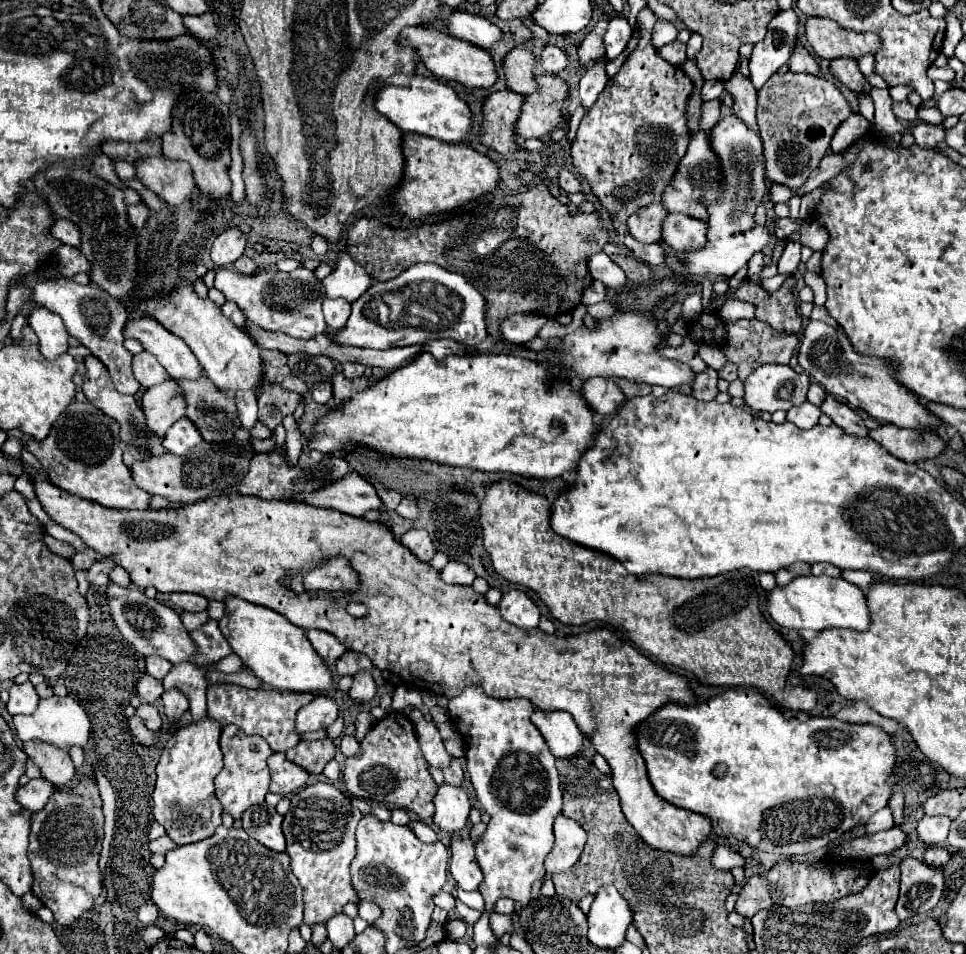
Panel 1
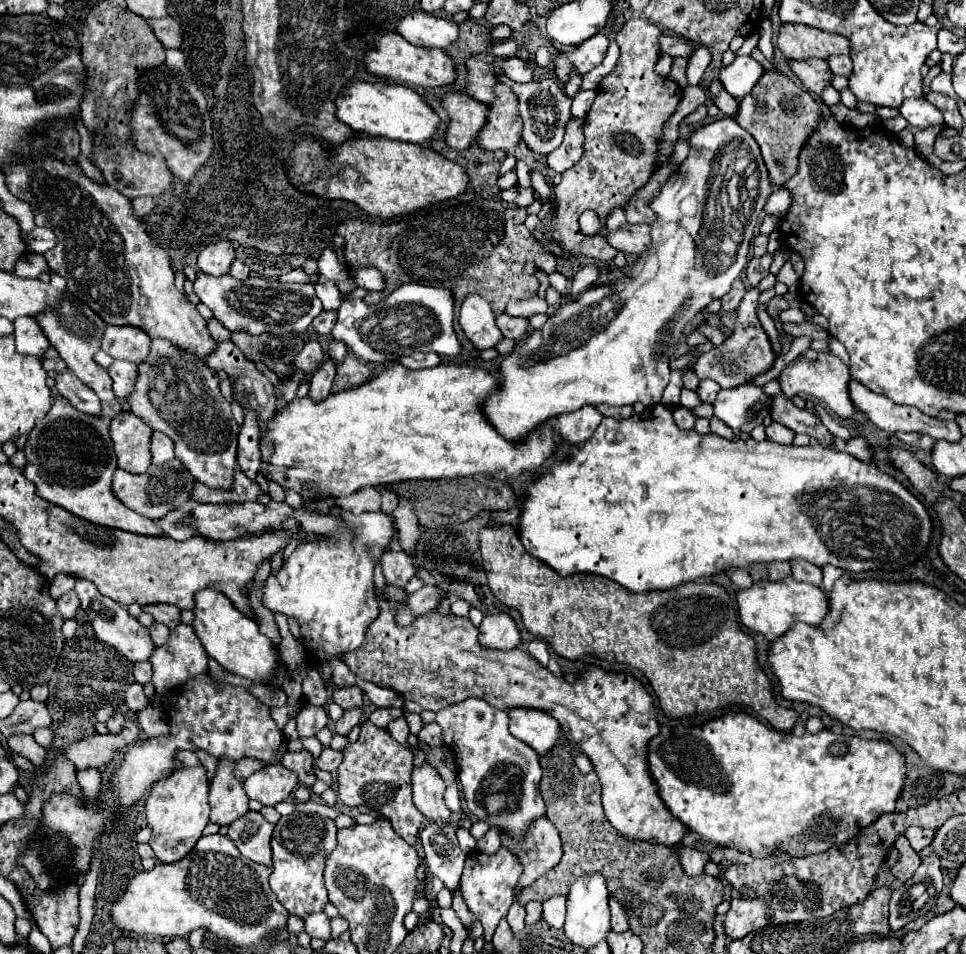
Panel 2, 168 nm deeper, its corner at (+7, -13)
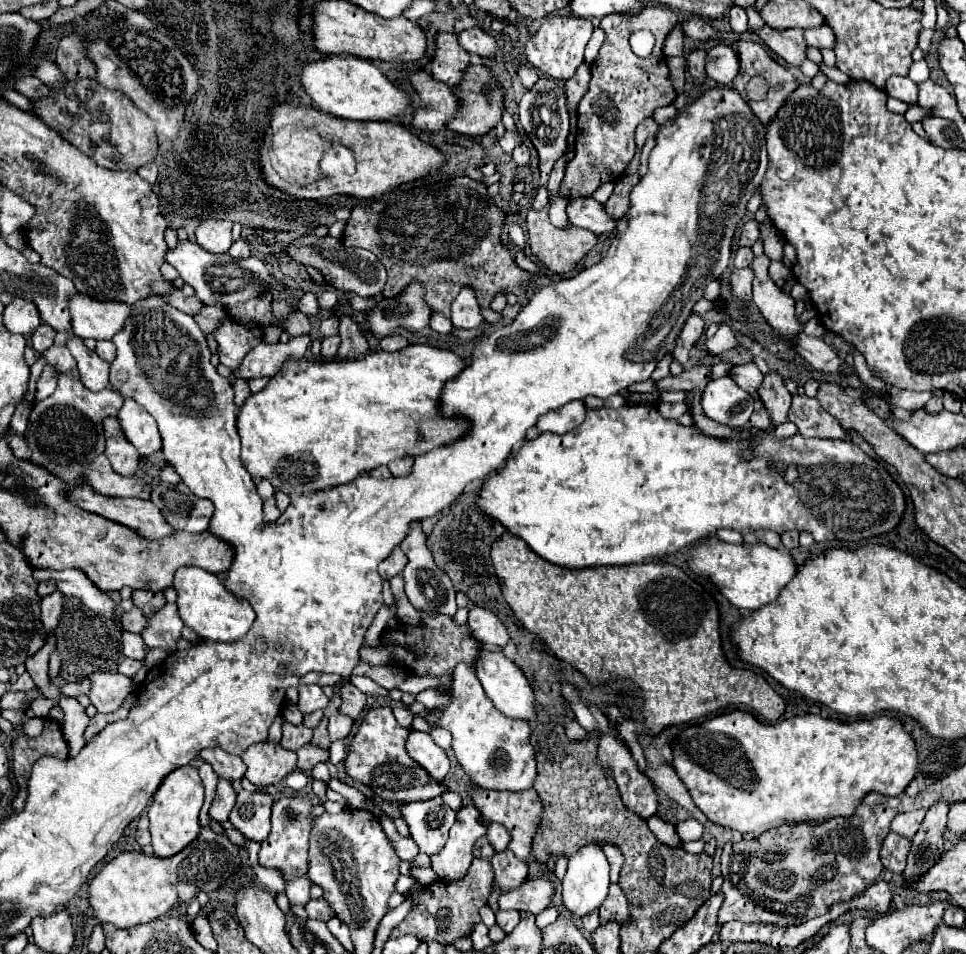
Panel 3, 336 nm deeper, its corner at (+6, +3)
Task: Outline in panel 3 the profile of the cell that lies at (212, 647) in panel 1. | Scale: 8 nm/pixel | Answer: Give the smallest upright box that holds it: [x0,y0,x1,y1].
[142,602,184,654]

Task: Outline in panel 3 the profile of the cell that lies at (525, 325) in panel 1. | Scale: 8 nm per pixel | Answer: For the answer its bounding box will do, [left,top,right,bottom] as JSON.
[452,286,484,328]

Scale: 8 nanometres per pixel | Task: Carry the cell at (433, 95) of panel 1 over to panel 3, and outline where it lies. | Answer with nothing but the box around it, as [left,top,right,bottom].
[300,56,410,122]

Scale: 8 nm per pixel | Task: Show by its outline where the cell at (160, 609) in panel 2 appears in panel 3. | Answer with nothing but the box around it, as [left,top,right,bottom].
[132,590,166,618]

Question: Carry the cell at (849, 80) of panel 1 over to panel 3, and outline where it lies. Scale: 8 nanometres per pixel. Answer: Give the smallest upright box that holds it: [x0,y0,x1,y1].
[756,26,808,68]

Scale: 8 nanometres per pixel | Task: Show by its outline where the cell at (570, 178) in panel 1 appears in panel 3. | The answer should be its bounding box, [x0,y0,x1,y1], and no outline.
[512,144,530,166]

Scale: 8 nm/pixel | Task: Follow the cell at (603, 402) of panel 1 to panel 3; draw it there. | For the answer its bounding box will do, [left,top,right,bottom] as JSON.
[536,400,586,434]

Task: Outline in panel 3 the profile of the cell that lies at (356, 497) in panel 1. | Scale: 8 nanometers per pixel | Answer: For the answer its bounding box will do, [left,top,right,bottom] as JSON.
[150,482,214,534]

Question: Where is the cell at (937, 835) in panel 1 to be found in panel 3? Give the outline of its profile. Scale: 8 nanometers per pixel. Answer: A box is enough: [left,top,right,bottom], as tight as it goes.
[890,810,926,838]

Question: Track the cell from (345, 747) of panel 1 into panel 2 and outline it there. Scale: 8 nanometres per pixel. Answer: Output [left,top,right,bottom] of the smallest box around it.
[315,748,343,772]

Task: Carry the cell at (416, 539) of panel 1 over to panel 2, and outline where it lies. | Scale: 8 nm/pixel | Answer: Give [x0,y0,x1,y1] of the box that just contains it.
[381,550,415,588]

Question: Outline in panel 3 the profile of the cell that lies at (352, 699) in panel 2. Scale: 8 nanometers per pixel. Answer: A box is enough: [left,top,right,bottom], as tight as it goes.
[338,682,366,720]

